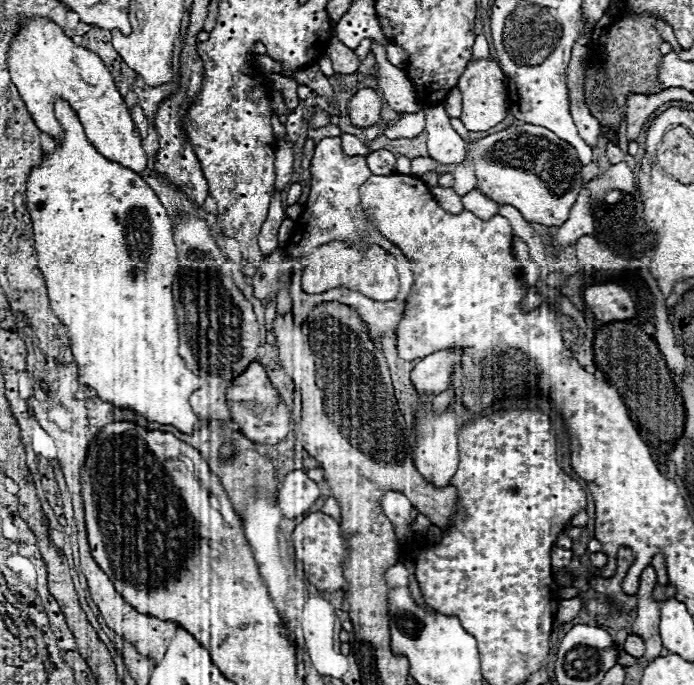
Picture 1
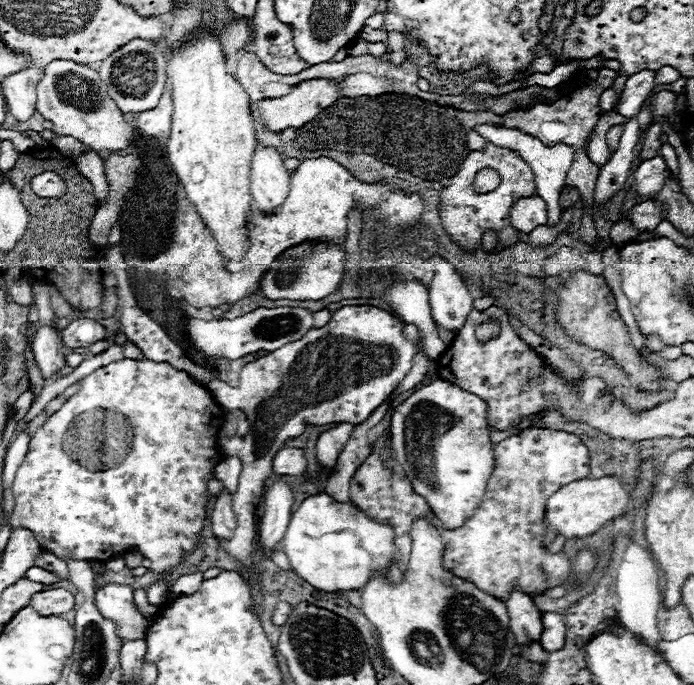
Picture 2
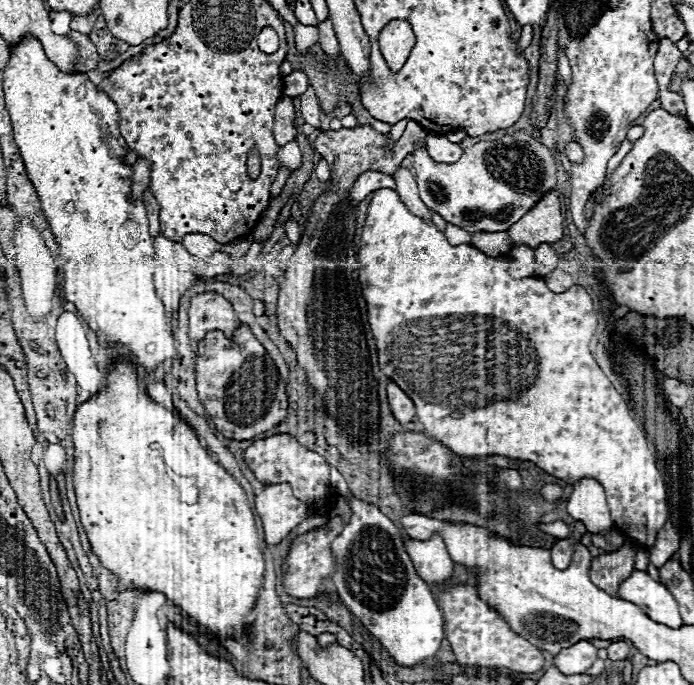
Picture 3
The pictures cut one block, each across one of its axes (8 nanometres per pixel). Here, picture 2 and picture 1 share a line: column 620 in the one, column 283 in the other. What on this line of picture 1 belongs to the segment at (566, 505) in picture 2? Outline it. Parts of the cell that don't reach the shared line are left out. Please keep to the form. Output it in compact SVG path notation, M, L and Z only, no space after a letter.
M294 470L284 478L278 490L278 506L286 518L298 518L308 512L318 496L318 484L310 480L302 470Z

